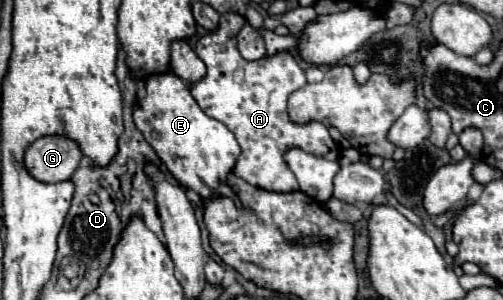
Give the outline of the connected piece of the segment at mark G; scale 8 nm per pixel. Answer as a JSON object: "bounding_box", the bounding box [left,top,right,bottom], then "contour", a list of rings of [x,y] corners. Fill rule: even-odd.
{"bounding_box":[24,137,82,183],"contour":[[[40,137],[24,153],[26,171],[42,183],[60,183],[72,177],[82,153],[64,137]]]}

